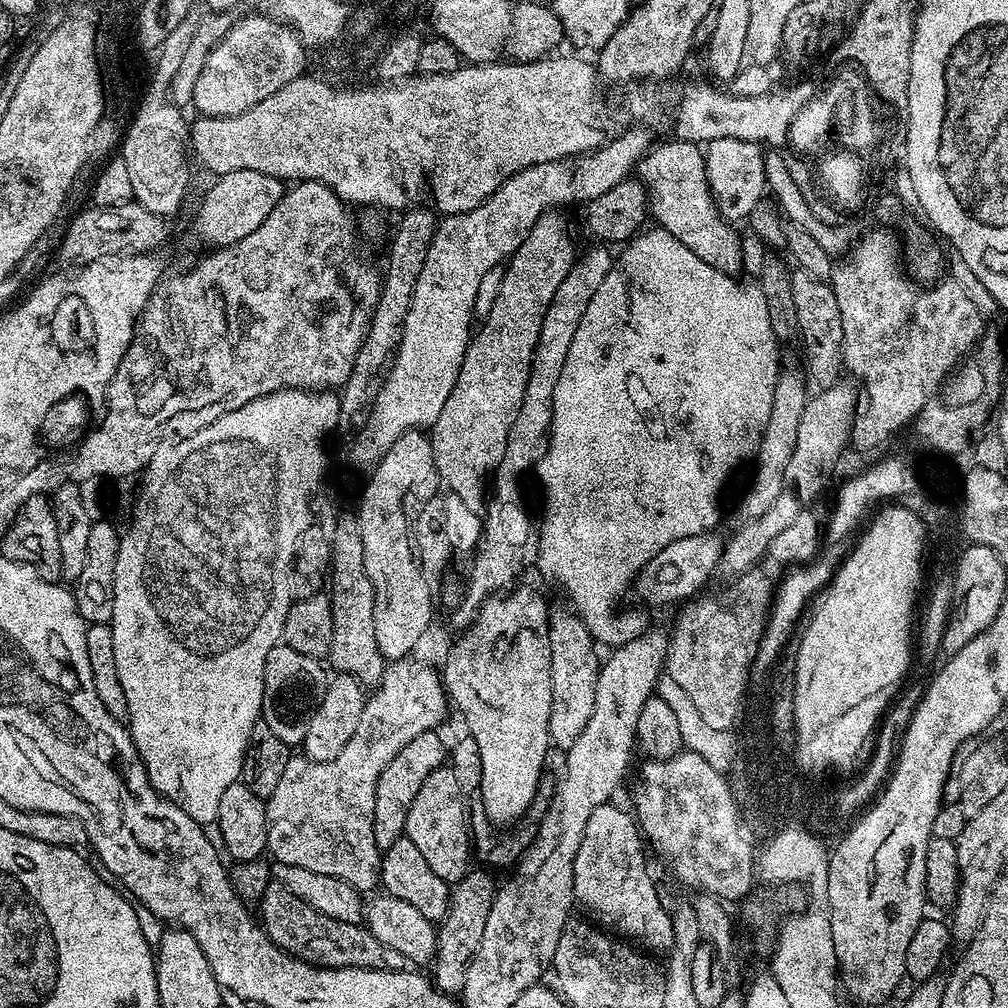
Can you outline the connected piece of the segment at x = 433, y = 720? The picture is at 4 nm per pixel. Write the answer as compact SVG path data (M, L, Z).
M416 658L391 661L385 667L379 684L365 699L358 730L354 730L354 738L350 738L350 742L342 746L342 754L338 754L338 758L330 762L314 762L303 754L297 754L286 762L286 770L282 770L282 778L278 778L278 787L266 800L267 851L270 856L272 852L271 859L277 864L302 866L302 870L314 870L314 874L338 878L361 893L371 893L371 888L380 884L382 859L382 850L374 842L376 826L372 822L378 778L382 770L386 770L390 758L394 758L394 754L398 754L398 750L402 750L402 746L406 746L410 738L418 738L418 734L439 729L439 724L444 720L444 711L449 711L449 708L450 701L444 691L444 681L437 669L435 672L430 665L419 664Z

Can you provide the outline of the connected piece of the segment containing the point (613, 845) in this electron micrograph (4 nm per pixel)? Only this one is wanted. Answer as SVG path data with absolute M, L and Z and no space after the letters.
M609 802L598 806L598 810L590 814L590 822L586 822L582 846L578 846L578 854L572 863L575 903L579 907L581 904L601 929L625 941L645 944L640 945L645 949L671 949L674 938L672 918L648 873L648 864L644 861L646 844L641 830L631 811L623 812L614 805Z

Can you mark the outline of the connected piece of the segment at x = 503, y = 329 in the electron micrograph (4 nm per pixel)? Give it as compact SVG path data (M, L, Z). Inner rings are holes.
M549 210L540 216L518 246L518 250L508 257L500 278L498 294L487 316L483 317L481 324L484 325L477 332L475 329L474 335L469 339L454 388L450 390L450 398L446 398L442 414L438 414L435 424L430 429L434 476L444 484L487 485L497 465L502 462L507 435L510 434L511 424L519 413L528 376L531 374L532 356L535 354L535 344L538 342L543 316L547 307L551 305L558 286L566 278L578 256L578 249L572 245L572 236L568 233L568 220L562 213L560 210Z

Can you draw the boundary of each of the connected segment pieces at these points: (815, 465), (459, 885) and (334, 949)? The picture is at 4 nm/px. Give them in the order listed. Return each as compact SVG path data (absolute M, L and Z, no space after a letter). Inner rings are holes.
M837 382L830 390L815 393L809 399L798 422L796 445L791 452L790 461L786 464L784 479L789 484L791 495L801 505L812 506L808 504L819 498L824 483L829 479L826 470L834 459L845 455L844 447L850 444L849 436L854 428L858 396L857 393L856 396L852 393L853 385L848 384Z
M469 869L467 875L451 887L447 914L437 927L432 980L445 994L456 994L463 989L465 970L481 944L486 918L489 917L496 889L495 882L492 882L488 874L490 872L484 870Z
M269 882L264 893L260 895L258 907L264 911L262 927L272 943L279 946L289 956L297 960L305 960L321 968L383 968L385 970L404 970L410 962L398 950L390 950L390 946L382 946L372 937L367 927L360 924L338 922L326 914L311 908L302 898L290 894L290 890L277 888Z

